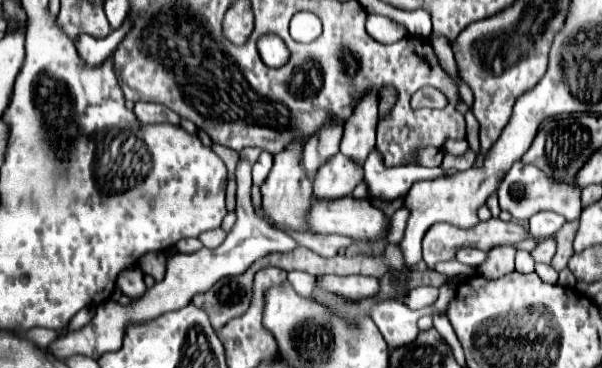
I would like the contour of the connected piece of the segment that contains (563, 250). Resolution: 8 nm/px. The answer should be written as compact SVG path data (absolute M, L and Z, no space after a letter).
M579 219L567 221L563 225L563 229L559 229L559 233L555 235L557 237L557 253L555 253L553 261L551 261L555 271L565 269L569 259L573 257L573 239L575 239L575 233L577 233L577 225L579 225Z

